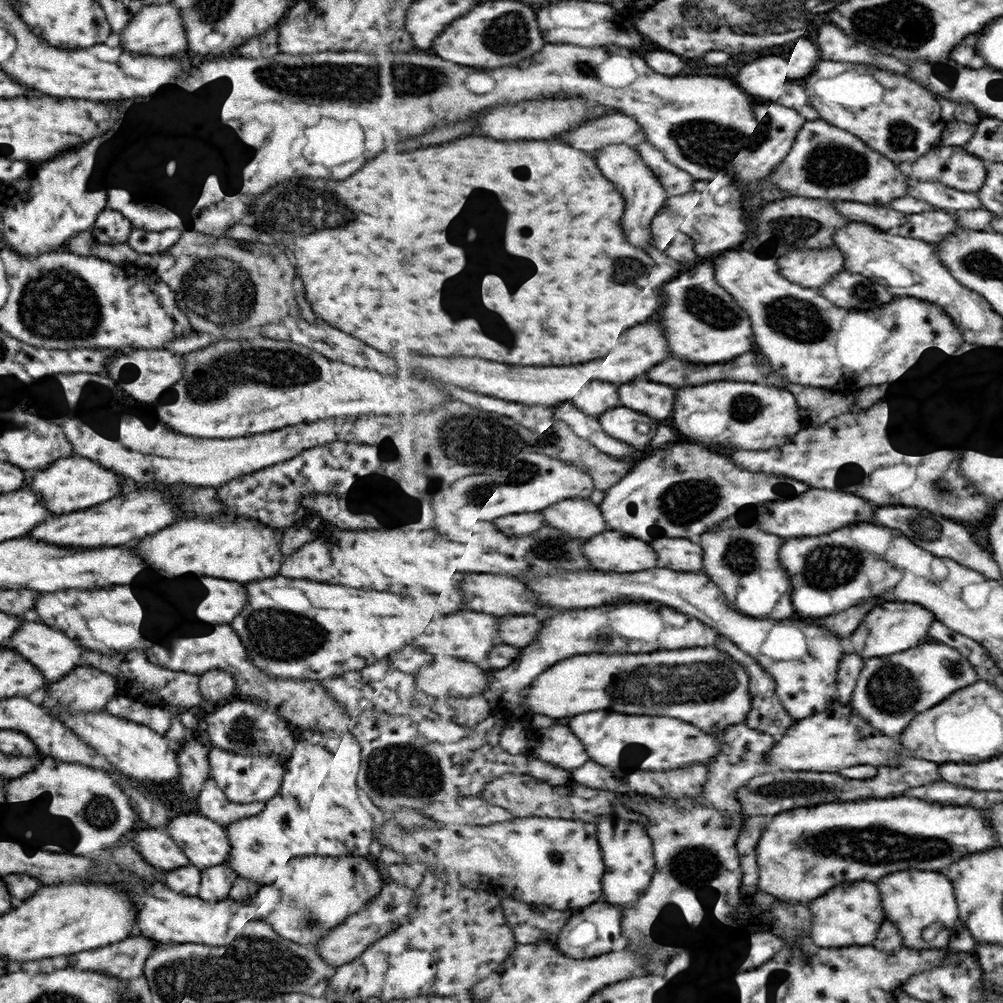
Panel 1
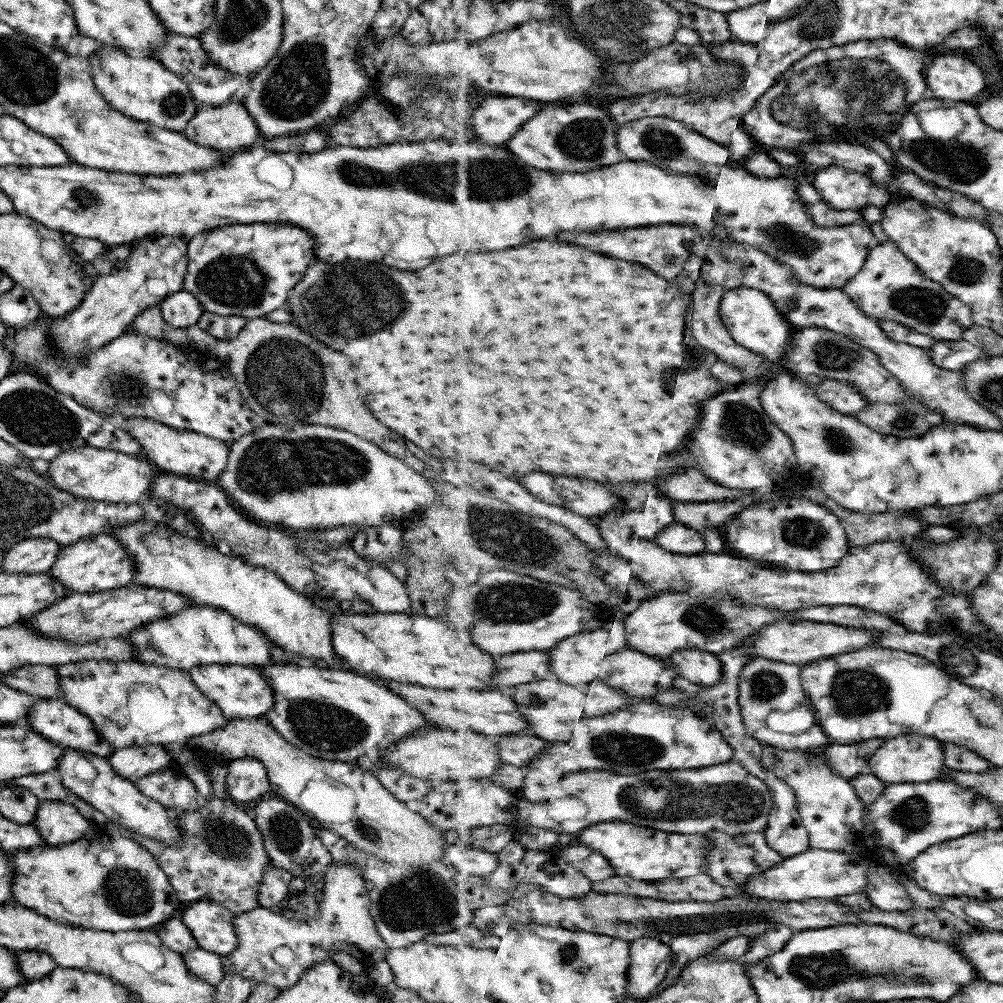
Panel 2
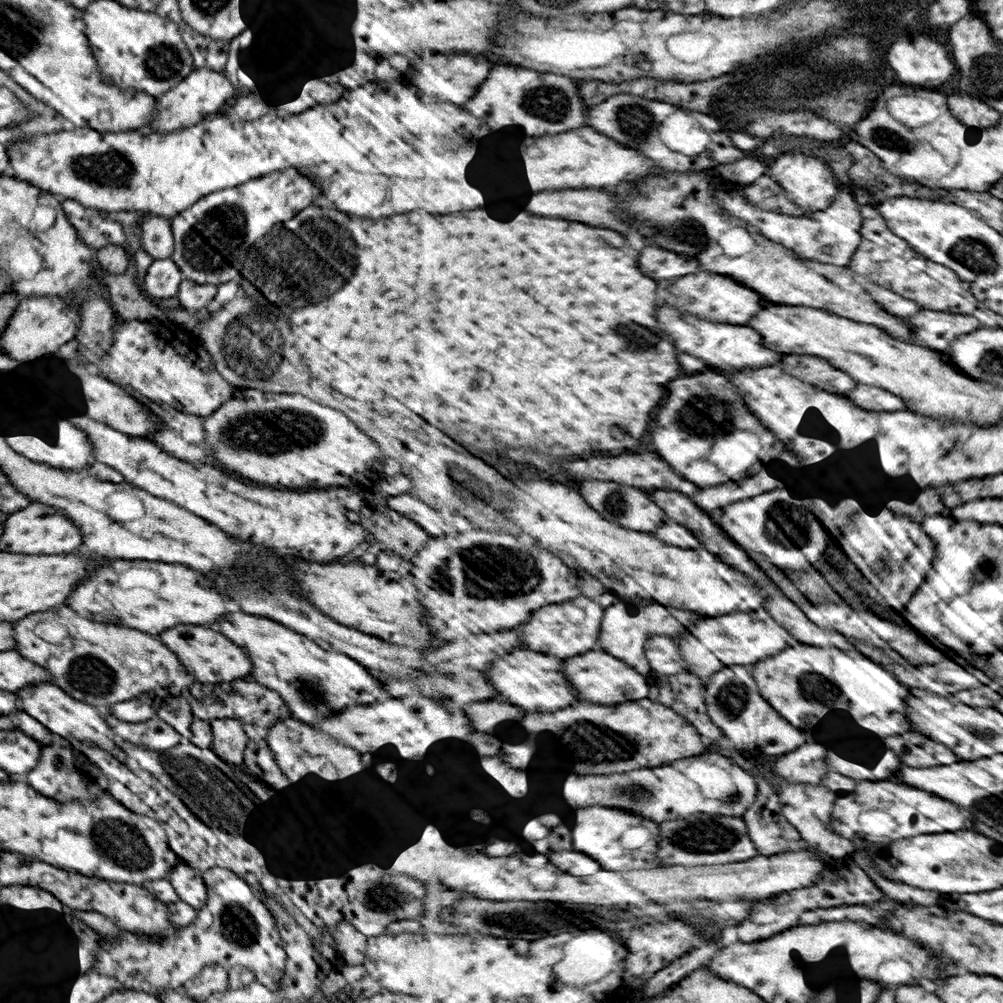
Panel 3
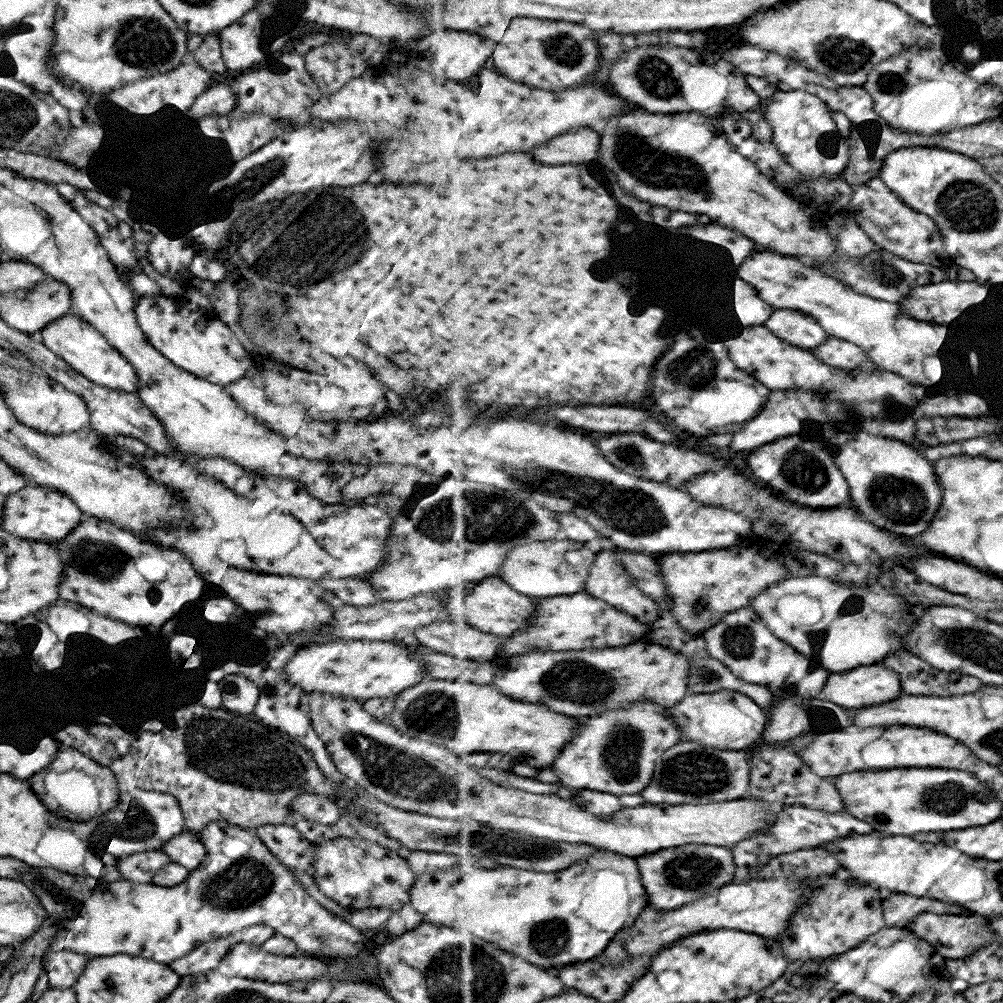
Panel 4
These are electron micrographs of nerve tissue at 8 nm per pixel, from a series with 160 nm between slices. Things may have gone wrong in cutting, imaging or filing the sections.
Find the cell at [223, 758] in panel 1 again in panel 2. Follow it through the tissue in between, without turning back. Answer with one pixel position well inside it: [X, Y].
[275, 881]

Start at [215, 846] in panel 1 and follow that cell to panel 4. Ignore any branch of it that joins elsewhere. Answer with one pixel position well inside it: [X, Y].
[185, 849]

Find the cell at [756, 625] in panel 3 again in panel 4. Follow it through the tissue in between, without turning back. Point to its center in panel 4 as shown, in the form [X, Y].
[705, 589]

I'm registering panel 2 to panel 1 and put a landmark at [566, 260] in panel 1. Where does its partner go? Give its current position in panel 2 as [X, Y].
[631, 370]

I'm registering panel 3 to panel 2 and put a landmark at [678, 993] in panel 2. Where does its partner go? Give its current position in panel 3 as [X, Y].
[666, 984]

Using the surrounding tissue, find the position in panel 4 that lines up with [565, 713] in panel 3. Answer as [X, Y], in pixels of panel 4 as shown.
[568, 650]

